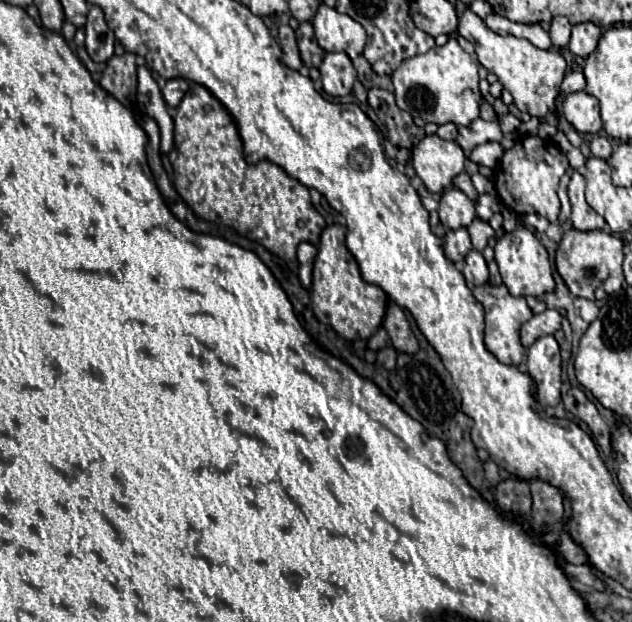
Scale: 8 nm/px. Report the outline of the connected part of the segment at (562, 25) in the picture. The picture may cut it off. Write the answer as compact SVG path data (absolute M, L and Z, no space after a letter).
M554 16L550 22L550 38L552 38L552 48L562 48L568 44L568 36L572 32L572 26L566 16Z

